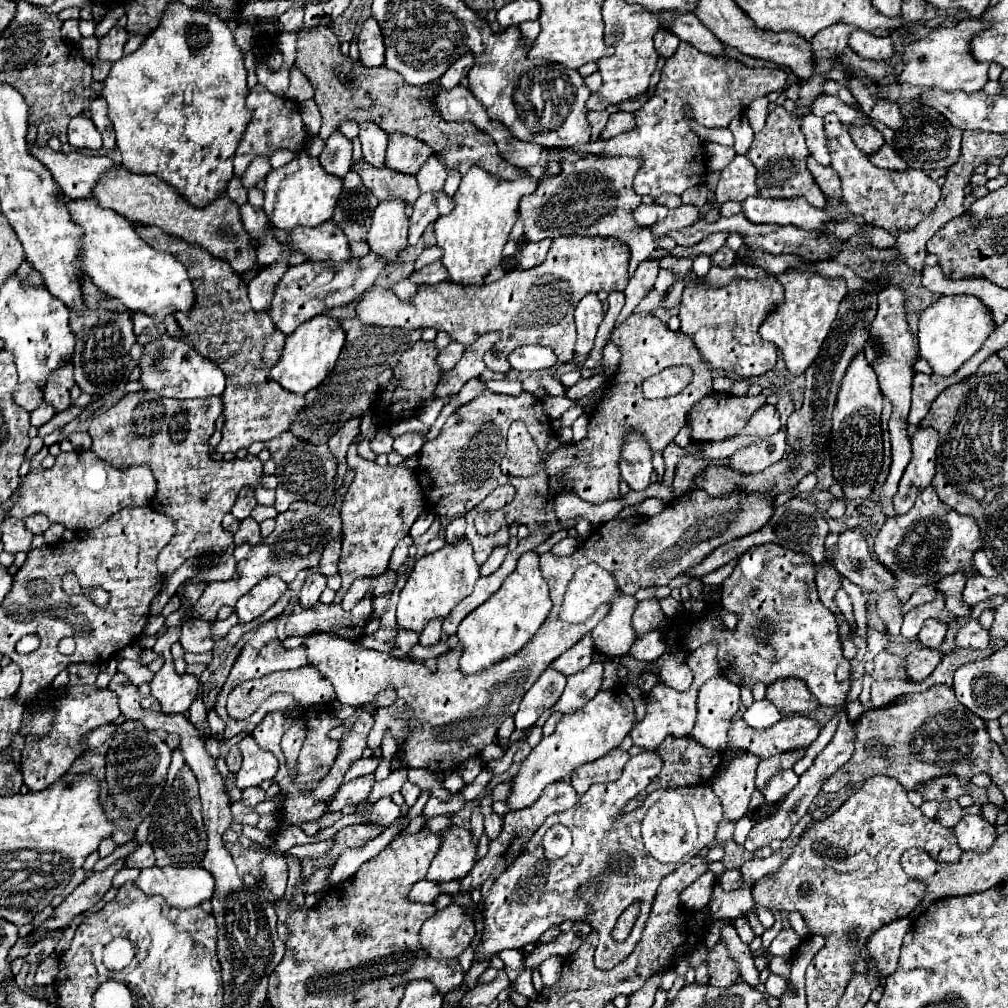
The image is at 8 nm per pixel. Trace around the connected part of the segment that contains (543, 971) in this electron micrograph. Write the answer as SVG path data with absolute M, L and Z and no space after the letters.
M552 956L538 967L545 987L551 988L560 979L562 963L561 956Z

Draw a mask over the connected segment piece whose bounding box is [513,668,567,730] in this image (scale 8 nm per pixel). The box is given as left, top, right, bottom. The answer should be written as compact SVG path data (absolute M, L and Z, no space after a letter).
M547 668L535 680L535 684L529 688L529 692L523 696L519 710L513 716L515 718L515 730L531 728L537 722L537 718L543 714L543 710L551 708L559 700L561 692L565 688L565 682L567 682L567 678L561 672Z

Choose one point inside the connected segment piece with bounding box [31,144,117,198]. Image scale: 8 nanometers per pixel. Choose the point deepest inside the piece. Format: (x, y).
(77, 175)

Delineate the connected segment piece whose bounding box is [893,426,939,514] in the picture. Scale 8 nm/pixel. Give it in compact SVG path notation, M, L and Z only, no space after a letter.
M917 426L917 430L911 436L911 464L907 464L897 494L893 496L897 514L907 514L913 508L917 494L931 484L935 476L937 444L937 432L933 432L931 428Z

